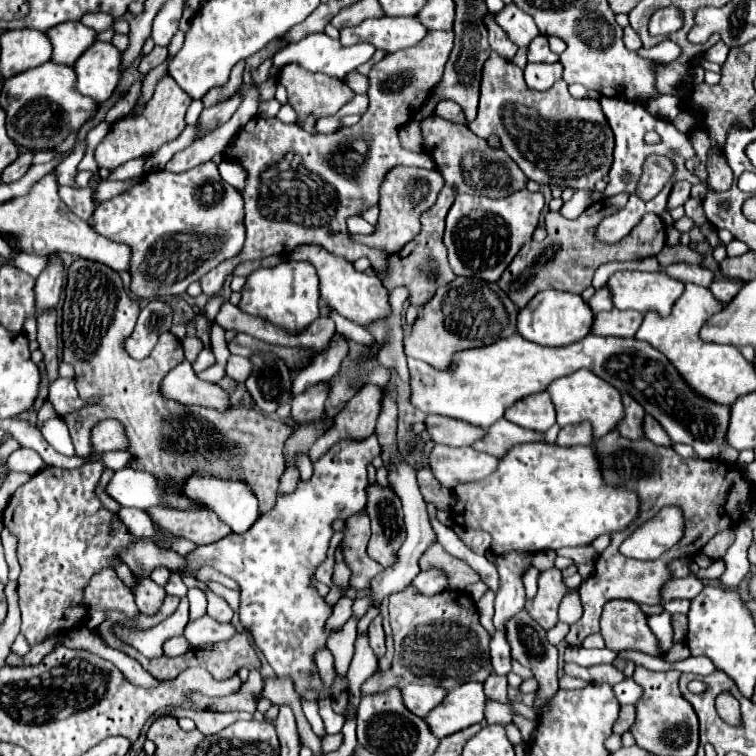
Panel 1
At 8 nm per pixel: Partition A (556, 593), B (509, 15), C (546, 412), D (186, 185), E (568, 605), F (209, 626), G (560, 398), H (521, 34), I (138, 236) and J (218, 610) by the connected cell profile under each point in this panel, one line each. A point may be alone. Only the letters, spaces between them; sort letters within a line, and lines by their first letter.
A
B H
C
D I
E
F
G
J

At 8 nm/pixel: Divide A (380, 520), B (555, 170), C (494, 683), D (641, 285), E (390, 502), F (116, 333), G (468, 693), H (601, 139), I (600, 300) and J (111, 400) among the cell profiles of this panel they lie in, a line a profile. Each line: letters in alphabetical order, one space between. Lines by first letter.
A E
B H
C
D
F J
G
I

